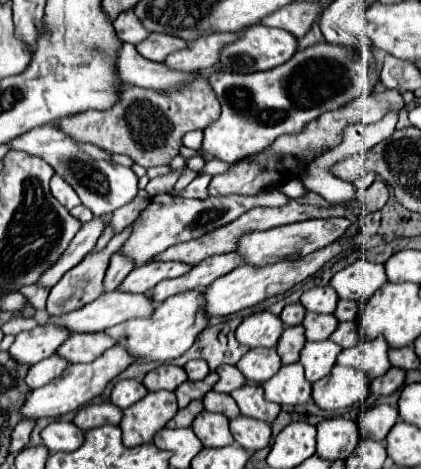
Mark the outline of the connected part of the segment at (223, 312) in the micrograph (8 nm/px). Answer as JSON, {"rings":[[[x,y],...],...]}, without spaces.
{"rings":[[[338,239],[306,257],[300,259],[286,259],[286,261],[278,261],[272,265],[262,265],[262,267],[254,267],[254,265],[240,265],[234,271],[230,271],[228,275],[216,279],[204,293],[206,293],[206,301],[208,301],[208,315],[210,317],[226,317],[232,315],[236,311],[242,311],[246,307],[252,307],[268,297],[276,297],[276,295],[284,295],[286,291],[290,291],[292,287],[296,287],[298,283],[302,283],[304,279],[312,277],[316,271],[320,271],[330,259],[342,255],[344,251],[350,249],[350,239]]]}

